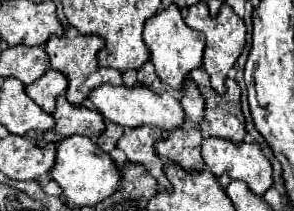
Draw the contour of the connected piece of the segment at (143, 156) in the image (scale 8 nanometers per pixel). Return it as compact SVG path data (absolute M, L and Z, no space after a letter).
M143 125L143 127L137 127L137 129L127 129L123 133L123 137L119 139L117 147L125 151L125 155L131 163L143 165L157 179L157 183L163 191L169 191L171 185L169 185L169 181L163 173L163 163L157 157L157 151L155 151L157 139L163 139L163 137L165 137L163 129L159 129L159 137L157 137L157 129Z

